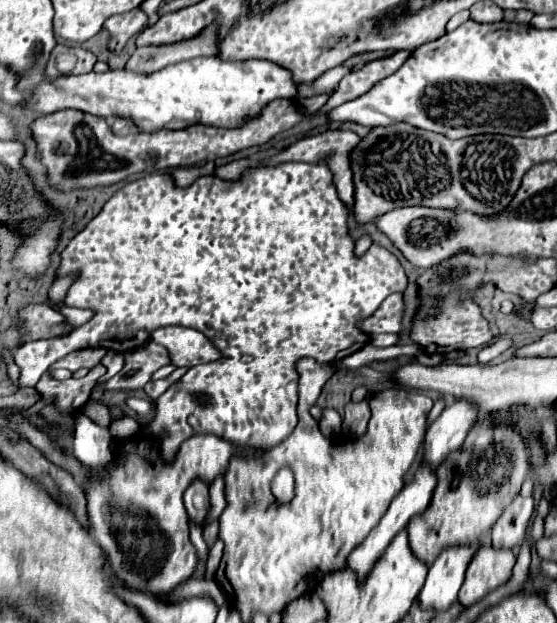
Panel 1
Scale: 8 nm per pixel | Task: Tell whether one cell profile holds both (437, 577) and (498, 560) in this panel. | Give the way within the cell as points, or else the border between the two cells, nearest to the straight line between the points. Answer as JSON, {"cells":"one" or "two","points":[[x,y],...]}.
{"cells":"two","points":[[457,602],[469,563],[473,560],[476,552],[486,544]]}

